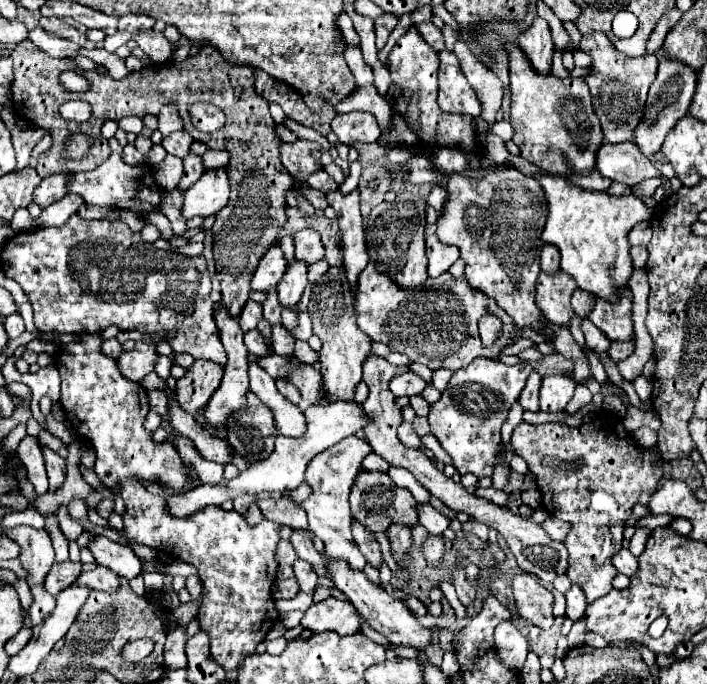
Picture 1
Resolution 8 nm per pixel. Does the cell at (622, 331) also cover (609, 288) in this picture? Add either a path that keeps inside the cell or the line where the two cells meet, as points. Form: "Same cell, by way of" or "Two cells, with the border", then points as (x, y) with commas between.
Two cells, with the border (596, 297), (603, 298), (605, 301), (613, 302), (615, 304), (620, 301), (620, 298), (622, 297), (622, 294), (624, 292), (630, 291)

